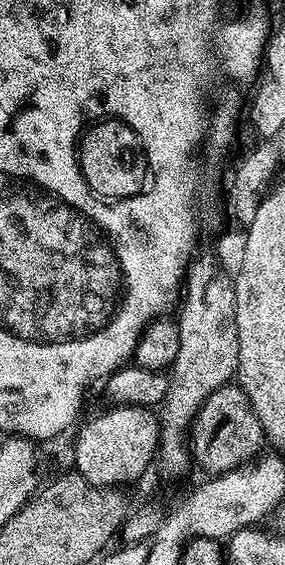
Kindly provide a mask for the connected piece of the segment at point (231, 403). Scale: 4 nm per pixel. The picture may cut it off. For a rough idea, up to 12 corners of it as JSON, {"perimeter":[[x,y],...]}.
{"perimeter":[[240,385],[219,387],[191,426],[205,475],[247,465],[265,433]]}

